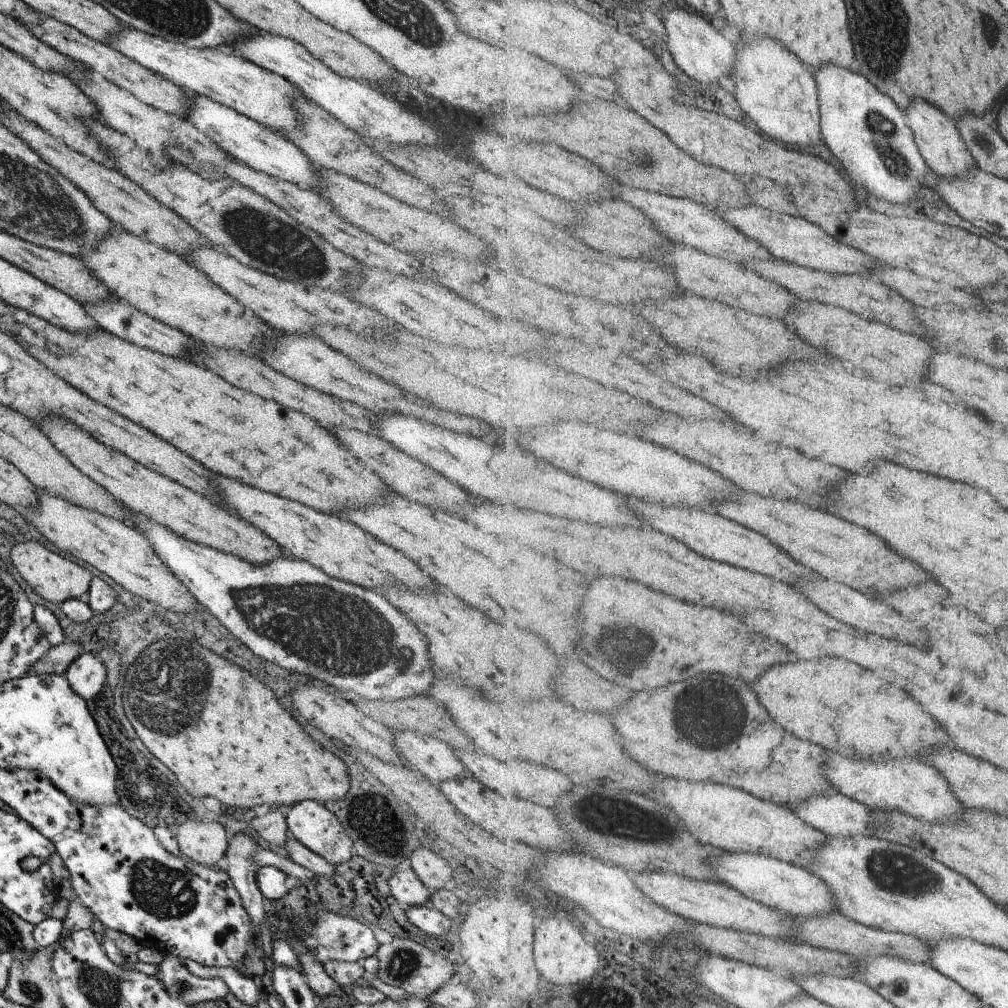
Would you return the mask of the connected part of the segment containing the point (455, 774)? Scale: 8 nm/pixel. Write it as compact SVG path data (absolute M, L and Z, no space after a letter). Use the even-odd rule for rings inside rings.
M419 732L397 733L396 748L414 771L432 783L461 778L463 764L447 743Z

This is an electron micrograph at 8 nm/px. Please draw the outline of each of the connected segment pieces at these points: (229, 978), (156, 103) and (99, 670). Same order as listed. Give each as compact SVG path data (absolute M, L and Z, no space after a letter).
M179 958L179 964L184 966L190 975L194 975L200 979L221 978L223 983L227 986L227 989L229 989L229 991L245 1005L258 1006L256 1002L259 1002L261 998L263 998L257 981L244 976L231 966L203 966L203 964L197 964L194 960L189 960L189 958Z
M23 10L21 14L25 14L23 25L28 28L28 31L43 44L51 47L55 52L69 58L69 60L73 60L74 63L81 63L85 67L88 67L91 71L99 74L101 78L107 80L107 82L111 82L117 88L129 92L131 96L140 102L162 112L176 115L177 118L183 116L185 106L187 106L186 92L183 92L171 82L164 80L159 74L146 70L137 62L131 61L123 56L123 54L117 52L117 50L109 48L105 43L93 42L91 38L87 38L87 36L78 32L75 28L62 24L51 17L36 11L31 12L31 10Z
M91 653L80 654L63 673L71 690L75 691L84 701L95 696L105 684L103 663Z

